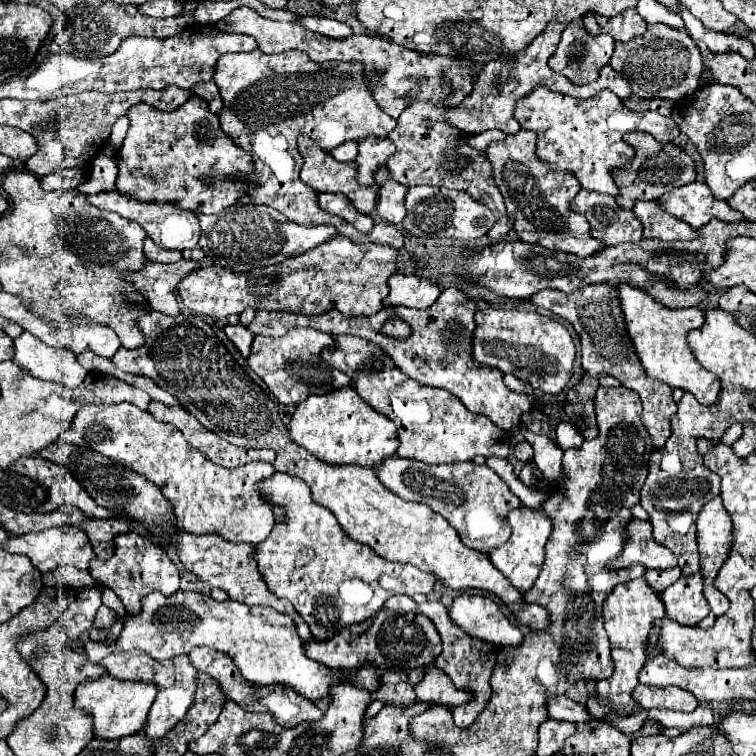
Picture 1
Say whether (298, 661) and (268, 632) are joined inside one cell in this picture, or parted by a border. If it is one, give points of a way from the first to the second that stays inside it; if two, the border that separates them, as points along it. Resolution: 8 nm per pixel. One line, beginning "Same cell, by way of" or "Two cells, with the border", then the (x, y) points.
Same cell, by way of (286, 644)

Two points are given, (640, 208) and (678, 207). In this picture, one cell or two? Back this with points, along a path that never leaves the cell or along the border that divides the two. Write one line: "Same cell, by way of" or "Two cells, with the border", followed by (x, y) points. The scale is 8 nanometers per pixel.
Two cells, with the border (656, 201), (664, 212), (671, 214), (674, 218), (678, 218), (678, 220), (682, 220), (682, 222), (686, 222), (690, 228), (698, 231)

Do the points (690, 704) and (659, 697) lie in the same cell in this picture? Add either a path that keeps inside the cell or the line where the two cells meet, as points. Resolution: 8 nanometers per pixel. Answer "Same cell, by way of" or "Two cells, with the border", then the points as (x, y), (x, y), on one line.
Same cell, by way of (685, 698)

